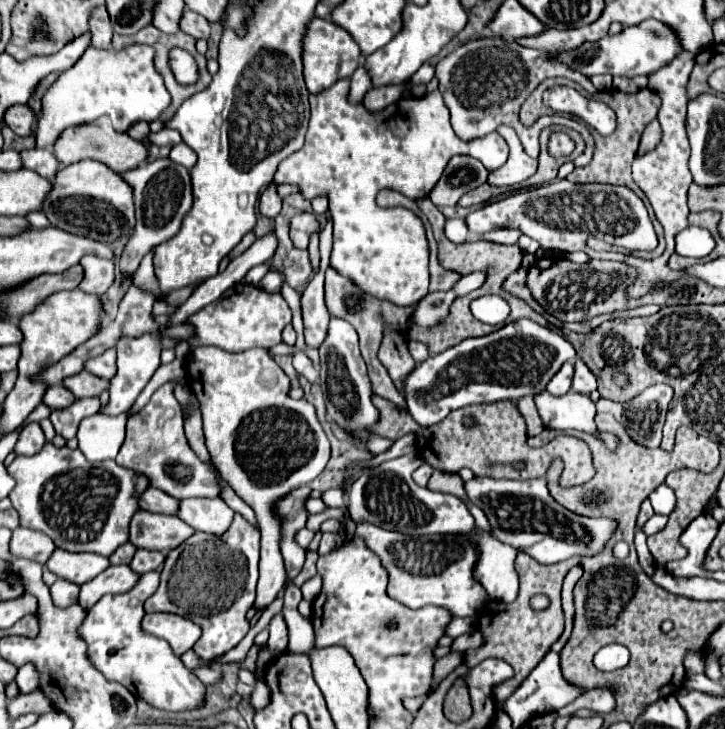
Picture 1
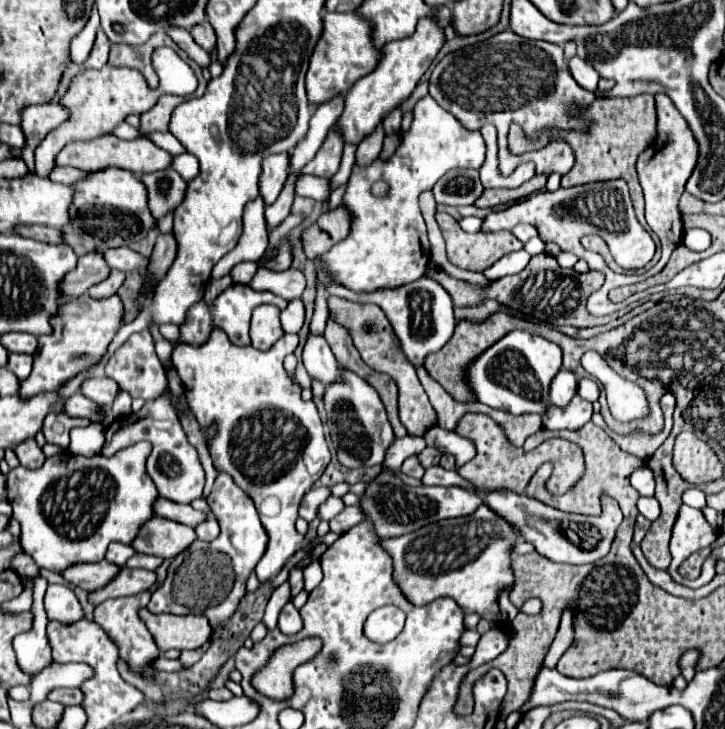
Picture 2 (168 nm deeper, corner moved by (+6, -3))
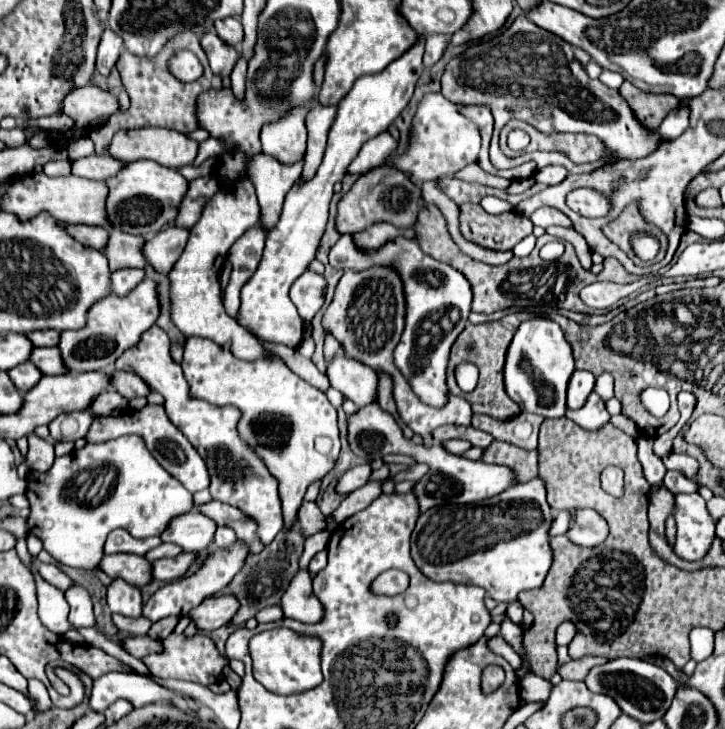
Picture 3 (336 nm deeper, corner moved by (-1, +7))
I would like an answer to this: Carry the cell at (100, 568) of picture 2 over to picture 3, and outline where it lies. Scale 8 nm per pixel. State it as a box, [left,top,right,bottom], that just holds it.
[99,554,153,588]

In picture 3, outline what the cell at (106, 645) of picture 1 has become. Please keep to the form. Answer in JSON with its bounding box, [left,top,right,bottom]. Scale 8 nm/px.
[107,578,143,616]

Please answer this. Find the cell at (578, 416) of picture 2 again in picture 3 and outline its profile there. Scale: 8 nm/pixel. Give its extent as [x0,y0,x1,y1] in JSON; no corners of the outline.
[565,392,609,430]

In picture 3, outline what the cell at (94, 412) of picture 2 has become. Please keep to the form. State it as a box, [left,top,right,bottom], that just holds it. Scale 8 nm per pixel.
[91,390,129,416]

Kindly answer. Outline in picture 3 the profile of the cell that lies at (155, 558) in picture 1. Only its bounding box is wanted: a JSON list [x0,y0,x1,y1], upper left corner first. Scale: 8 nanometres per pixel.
[147,544,183,560]

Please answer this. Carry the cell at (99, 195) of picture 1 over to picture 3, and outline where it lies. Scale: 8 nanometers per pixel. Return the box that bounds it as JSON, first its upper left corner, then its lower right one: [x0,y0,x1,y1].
[107,160,189,238]

